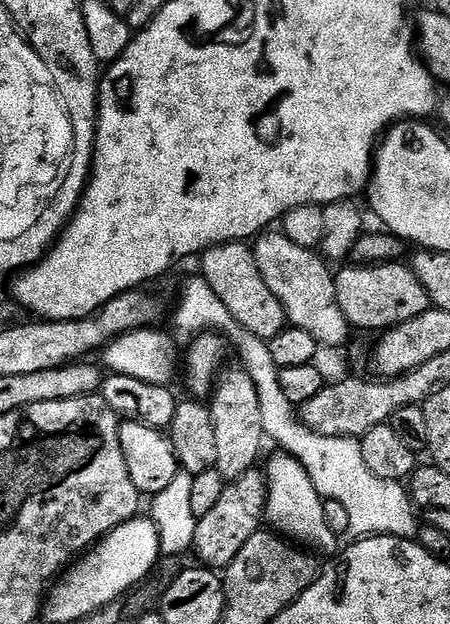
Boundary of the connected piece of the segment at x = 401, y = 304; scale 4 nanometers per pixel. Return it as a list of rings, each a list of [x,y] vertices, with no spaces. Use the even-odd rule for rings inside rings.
[[[387,262],[369,266],[353,266],[340,271],[334,277],[336,302],[349,322],[351,329],[367,328],[373,334],[408,322],[432,307],[428,290],[416,278],[413,267],[402,262]]]

